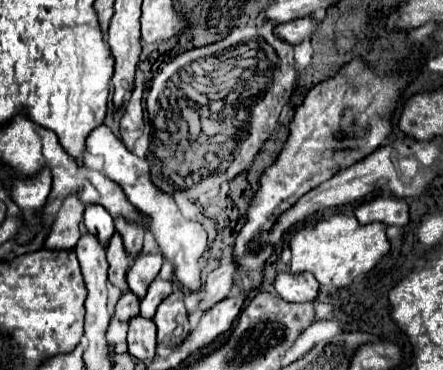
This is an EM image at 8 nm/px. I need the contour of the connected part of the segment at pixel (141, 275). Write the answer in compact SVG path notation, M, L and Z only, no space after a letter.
M140 253L140 257L134 259L132 267L128 269L128 287L140 299L146 295L148 285L158 277L160 263L162 263L162 255L160 253L150 253L150 255Z

